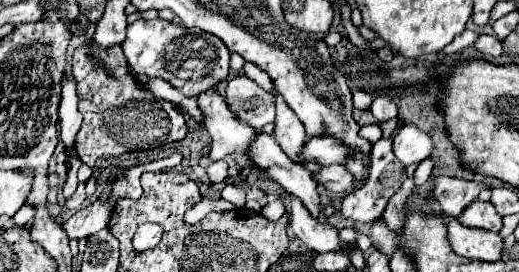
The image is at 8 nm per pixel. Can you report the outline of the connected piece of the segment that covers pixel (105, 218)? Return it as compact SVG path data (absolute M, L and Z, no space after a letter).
M114 167L112 173L110 173L110 179L104 183L100 195L90 201L84 209L76 211L66 223L64 223L64 231L68 233L70 239L82 239L82 237L88 237L100 229L104 229L110 221L110 193L112 193L112 187L116 183L118 177L122 177L124 173L128 171L128 167Z

